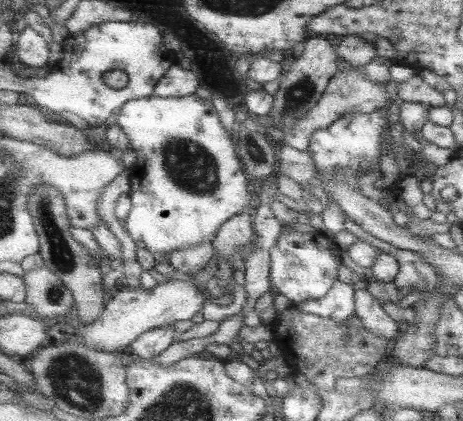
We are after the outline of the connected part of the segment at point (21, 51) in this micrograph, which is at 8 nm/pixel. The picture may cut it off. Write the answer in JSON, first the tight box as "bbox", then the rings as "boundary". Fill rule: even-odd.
{"bbox":[16,27,52,67],"boundary":[[[24,27],[24,29],[18,29],[18,35],[16,35],[16,55],[24,65],[30,65],[30,67],[50,65],[52,43],[48,43],[38,31]]]}

